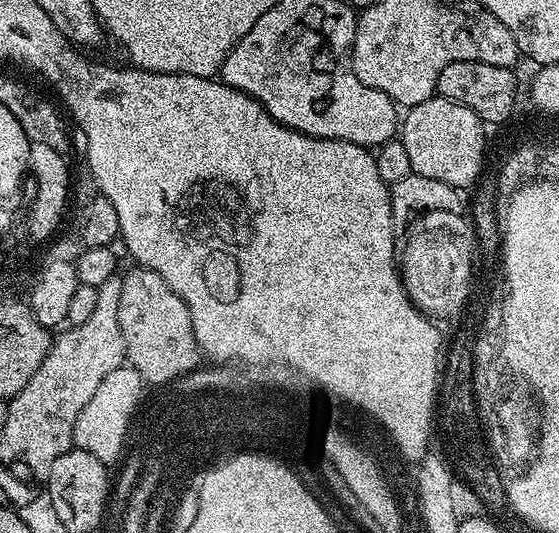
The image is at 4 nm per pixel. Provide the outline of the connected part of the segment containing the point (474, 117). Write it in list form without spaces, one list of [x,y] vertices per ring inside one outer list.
[[[435,95],[403,113],[398,138],[406,146],[406,155],[410,157],[410,166],[415,175],[438,178],[438,182],[468,190],[480,179],[480,167],[484,168],[486,164],[484,131],[485,125],[474,110]]]

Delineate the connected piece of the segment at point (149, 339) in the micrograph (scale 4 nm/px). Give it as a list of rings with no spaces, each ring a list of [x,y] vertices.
[[[132,266],[128,273],[123,273],[118,298],[118,326],[122,326],[124,355],[127,363],[132,363],[131,371],[148,384],[179,381],[200,364],[190,310],[186,310],[186,302],[182,302],[182,298],[154,274],[154,270]]]

